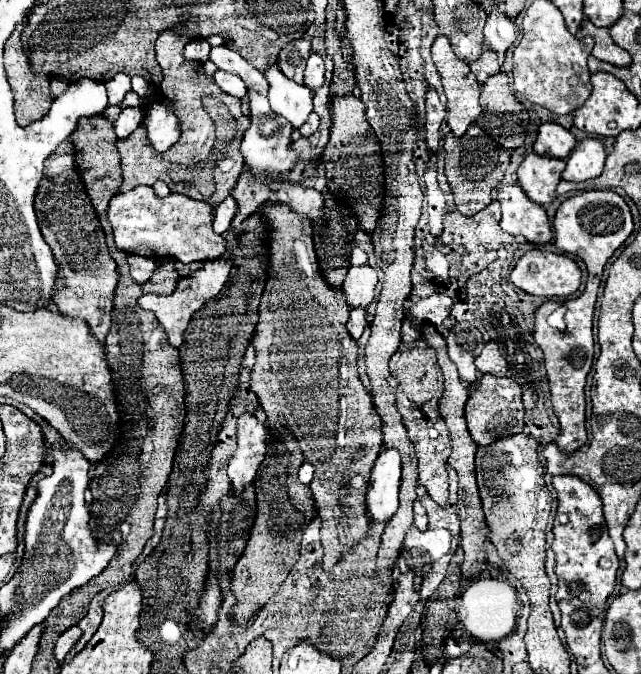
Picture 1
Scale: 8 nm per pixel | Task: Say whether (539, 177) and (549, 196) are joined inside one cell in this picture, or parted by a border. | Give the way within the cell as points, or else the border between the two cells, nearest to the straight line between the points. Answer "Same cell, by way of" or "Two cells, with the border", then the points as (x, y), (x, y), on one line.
Same cell, by way of (535, 193)

